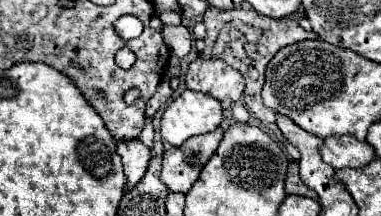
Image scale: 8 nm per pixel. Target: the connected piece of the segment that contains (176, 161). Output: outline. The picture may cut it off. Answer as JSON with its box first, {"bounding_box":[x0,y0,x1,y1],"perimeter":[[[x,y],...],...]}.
{"bounding_box":[161,127,225,193],"perimeter":[[[219,127],[207,133],[207,137],[191,137],[187,145],[179,145],[179,149],[169,147],[163,153],[163,171],[161,181],[169,187],[169,191],[187,193],[191,185],[197,181],[201,169],[207,165],[211,155],[217,151],[225,129]]]}

